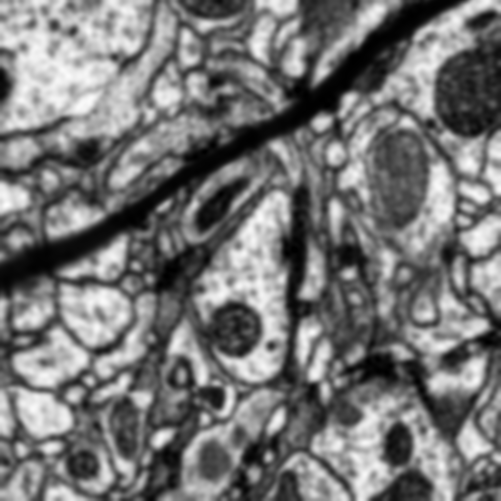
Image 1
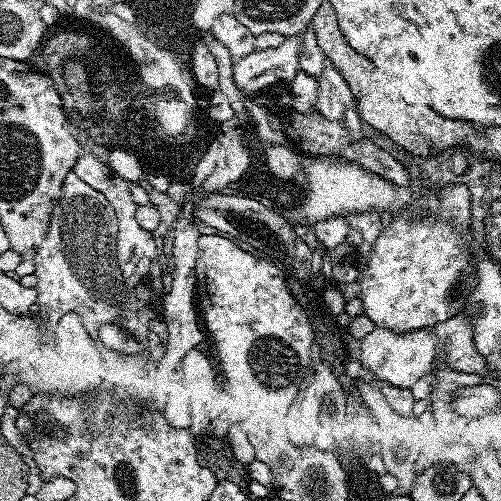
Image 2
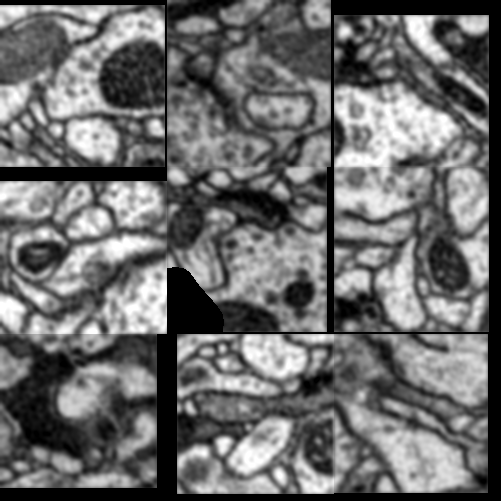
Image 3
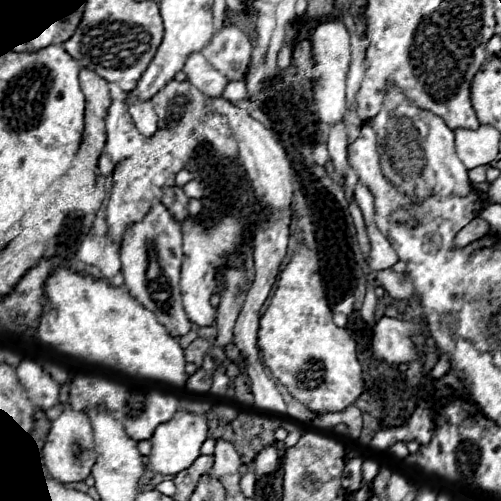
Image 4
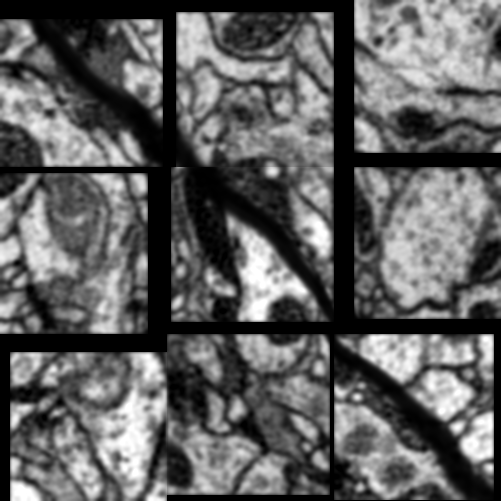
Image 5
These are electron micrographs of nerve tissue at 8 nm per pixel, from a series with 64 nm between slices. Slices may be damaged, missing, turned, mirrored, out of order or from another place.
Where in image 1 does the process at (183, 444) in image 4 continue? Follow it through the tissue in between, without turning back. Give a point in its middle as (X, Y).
(60, 356)

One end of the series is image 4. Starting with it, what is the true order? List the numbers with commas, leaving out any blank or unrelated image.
4, 5, 1, 2, 3

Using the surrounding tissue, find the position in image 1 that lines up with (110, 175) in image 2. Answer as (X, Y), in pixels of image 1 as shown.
(368, 115)

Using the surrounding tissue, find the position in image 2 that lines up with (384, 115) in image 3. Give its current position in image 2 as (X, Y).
(256, 292)

